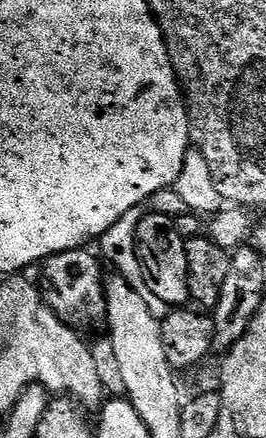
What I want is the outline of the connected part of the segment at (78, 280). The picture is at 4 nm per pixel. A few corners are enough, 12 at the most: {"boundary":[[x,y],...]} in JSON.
{"boundary":[[77,249],[43,264],[44,300],[69,327],[105,318],[106,272]]}

